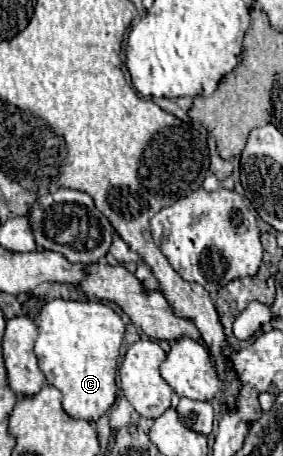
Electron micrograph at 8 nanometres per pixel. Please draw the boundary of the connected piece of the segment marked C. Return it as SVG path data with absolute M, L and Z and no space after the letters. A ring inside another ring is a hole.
M58 297L40 309L36 323L40 331L34 347L36 357L46 381L62 391L64 411L76 419L98 421L116 399L116 367L126 333L124 321L104 303Z

